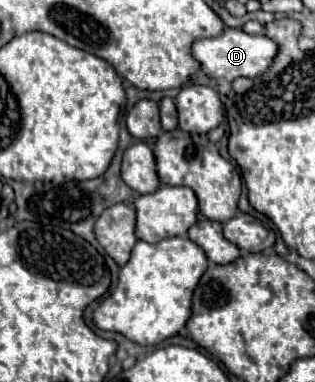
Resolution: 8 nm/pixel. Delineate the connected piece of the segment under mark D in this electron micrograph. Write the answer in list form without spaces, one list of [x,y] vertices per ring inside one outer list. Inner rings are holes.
[[[223,29],[223,35],[211,37],[211,39],[197,39],[191,45],[191,55],[195,61],[199,61],[201,71],[213,79],[225,77],[227,81],[233,81],[237,77],[257,77],[261,75],[269,63],[273,61],[277,53],[277,45],[265,37],[265,35],[249,35],[241,29]]]

